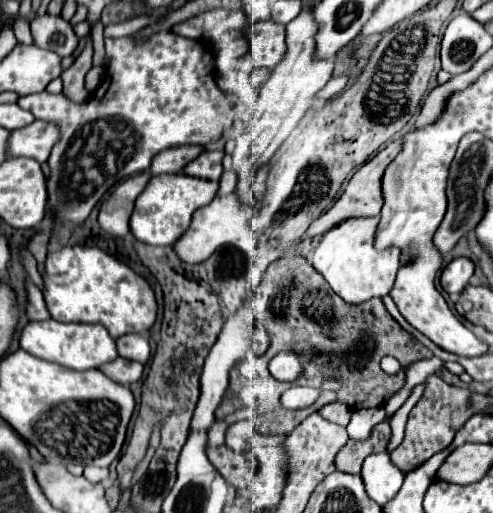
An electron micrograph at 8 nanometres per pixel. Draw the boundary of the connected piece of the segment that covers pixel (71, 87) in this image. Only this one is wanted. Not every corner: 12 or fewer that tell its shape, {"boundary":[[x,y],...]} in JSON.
{"boundary":[[92,43],[60,79],[64,95],[76,103],[88,99],[84,77],[92,67]]}

